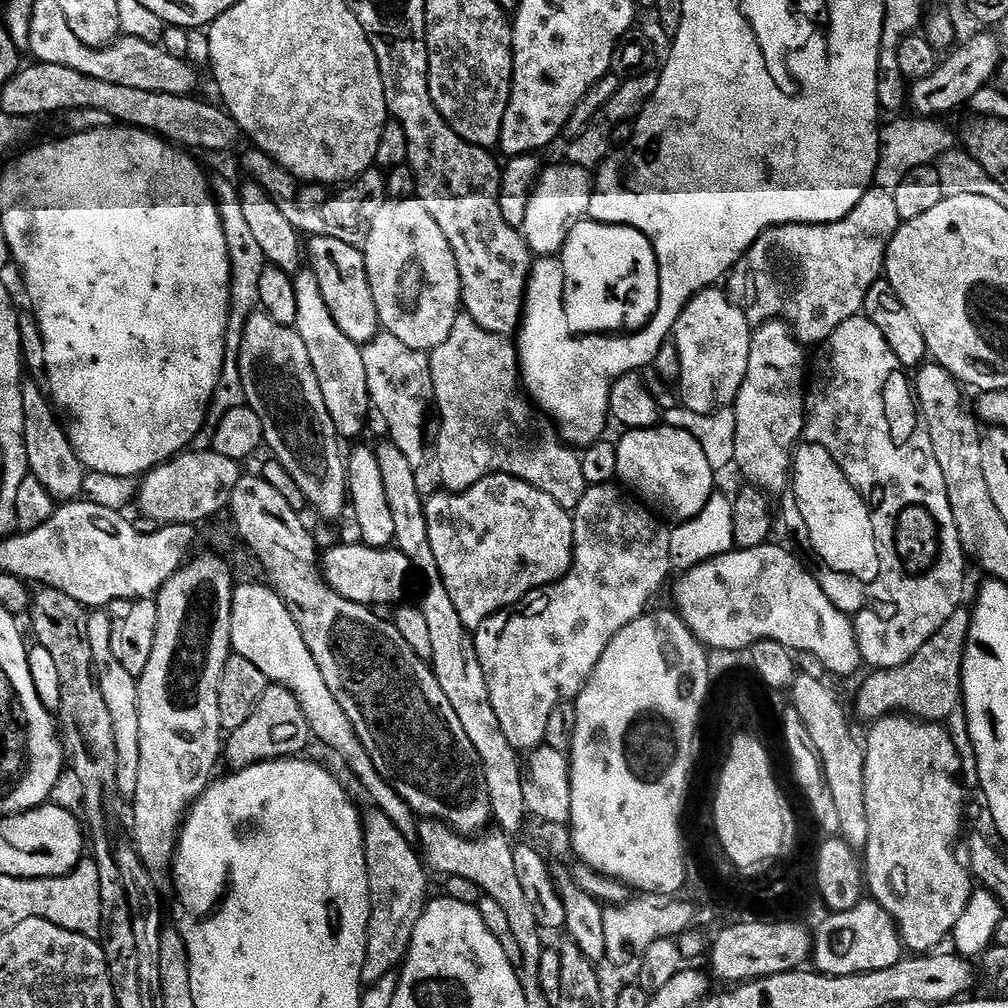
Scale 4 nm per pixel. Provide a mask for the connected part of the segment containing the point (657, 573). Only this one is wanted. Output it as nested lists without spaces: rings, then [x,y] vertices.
[[[613,483],[589,485],[582,501],[572,510],[575,554],[571,570],[560,581],[528,592],[515,607],[503,608],[475,629],[476,653],[482,674],[486,674],[490,706],[498,714],[498,726],[506,734],[506,742],[517,753],[527,754],[544,744],[546,722],[550,722],[554,706],[575,701],[609,641],[647,611],[652,594],[672,572],[669,527],[645,505],[626,495]]]

